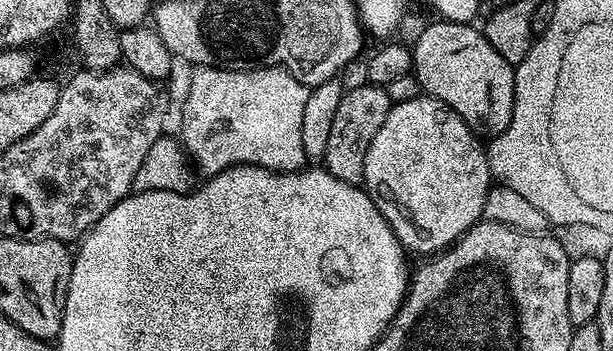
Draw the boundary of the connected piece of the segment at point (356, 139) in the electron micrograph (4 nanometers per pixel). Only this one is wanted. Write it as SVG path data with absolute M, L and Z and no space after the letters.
M362 83L346 91L339 103L339 111L335 111L323 158L324 168L328 169L331 175L335 175L335 179L343 179L343 183L355 185L364 178L367 147L371 147L375 131L383 127L383 119L387 119L393 106L394 103L387 95L384 85Z

